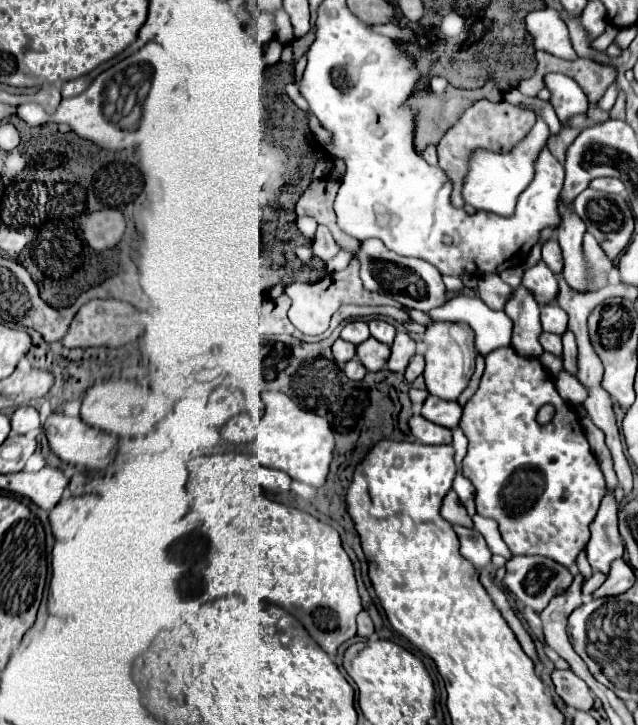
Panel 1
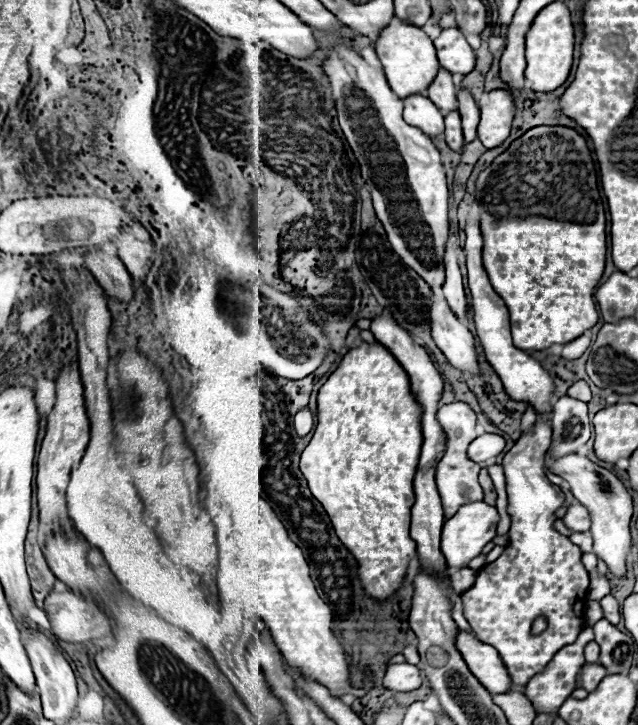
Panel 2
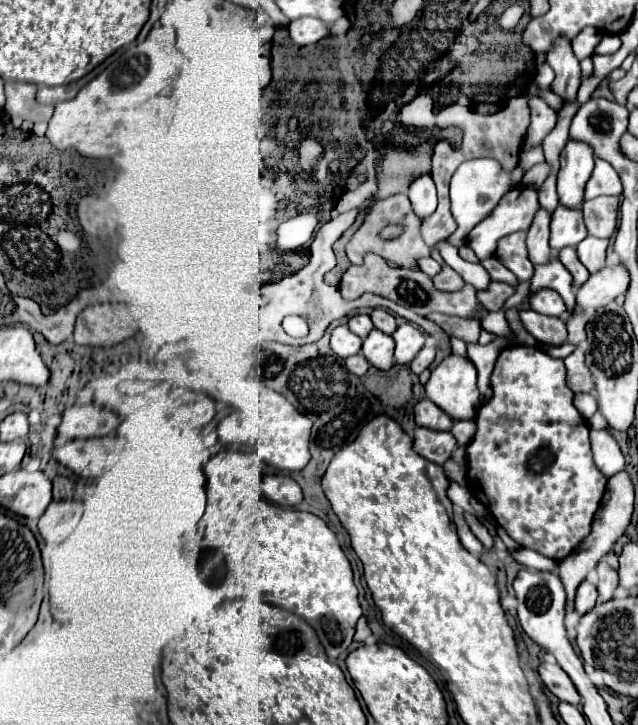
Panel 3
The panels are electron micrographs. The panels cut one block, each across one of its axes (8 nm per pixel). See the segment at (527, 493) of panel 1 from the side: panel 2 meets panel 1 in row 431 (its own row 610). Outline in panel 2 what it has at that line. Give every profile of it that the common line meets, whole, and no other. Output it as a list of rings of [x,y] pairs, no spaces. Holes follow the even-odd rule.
[[[538,418],[534,428],[524,432],[514,448],[506,452],[502,466],[512,516],[510,542],[502,556],[486,564],[478,572],[474,586],[462,594],[464,618],[482,642],[498,650],[514,686],[524,686],[530,676],[542,672],[550,656],[572,644],[584,626],[588,572],[580,562],[580,548],[554,530],[554,512],[562,506],[564,494],[544,474],[544,454],[550,442],[550,418]],[[536,616],[546,616],[548,628],[532,636],[530,628]]]

